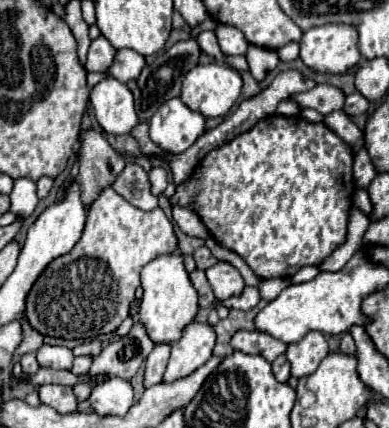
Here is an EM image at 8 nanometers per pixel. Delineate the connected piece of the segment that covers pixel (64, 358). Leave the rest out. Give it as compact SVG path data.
M44 344L44 346L36 352L36 360L38 360L40 366L46 366L46 368L70 370L70 368L72 368L74 354L72 354L72 350L66 348L66 346L48 346L48 344Z

